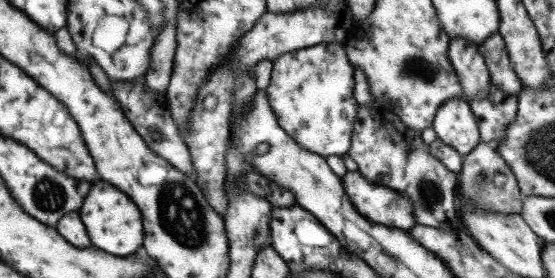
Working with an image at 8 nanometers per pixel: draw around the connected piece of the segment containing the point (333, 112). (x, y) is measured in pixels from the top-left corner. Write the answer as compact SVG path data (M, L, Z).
M342 42L320 43L281 54L272 60L271 75L264 92L278 126L296 145L320 157L342 156L347 153L358 104L353 97L353 66L347 59Z

